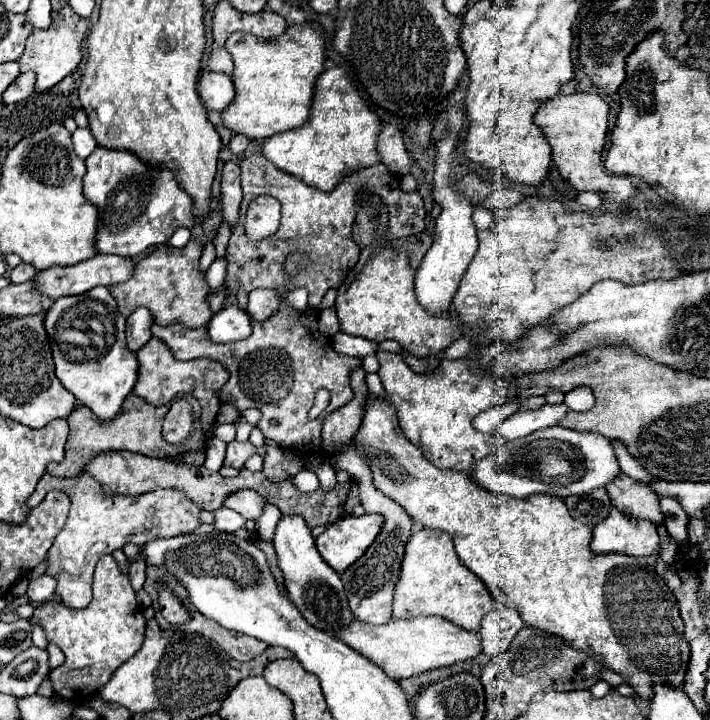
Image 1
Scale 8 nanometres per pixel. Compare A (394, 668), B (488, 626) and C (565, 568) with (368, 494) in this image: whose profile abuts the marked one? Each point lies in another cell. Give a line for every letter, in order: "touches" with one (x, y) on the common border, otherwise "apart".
A: touches (371, 623)
B: apart
C: touches (379, 489)

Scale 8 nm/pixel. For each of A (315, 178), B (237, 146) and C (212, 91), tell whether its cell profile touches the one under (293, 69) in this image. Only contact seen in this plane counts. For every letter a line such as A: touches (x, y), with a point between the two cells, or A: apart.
A: touches (308, 116)
B: touches (244, 135)
C: touches (234, 94)

